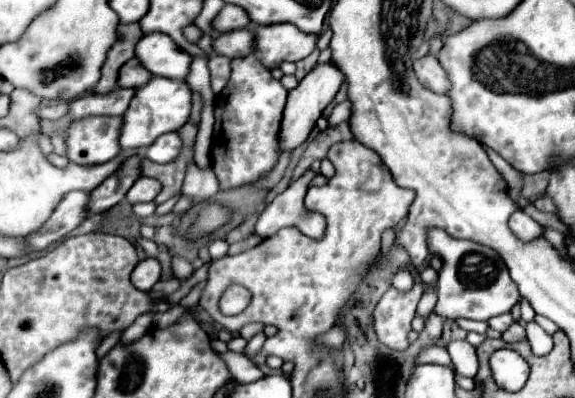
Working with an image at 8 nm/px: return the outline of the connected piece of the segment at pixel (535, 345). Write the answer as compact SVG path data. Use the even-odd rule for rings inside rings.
M527 323L527 341L531 345L531 349L535 349L535 355L547 355L551 349L553 349L553 339L535 323Z

